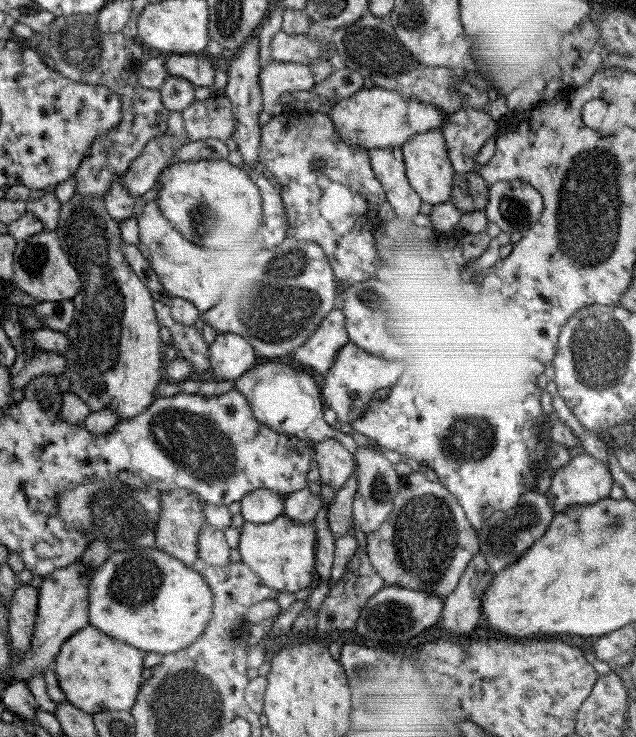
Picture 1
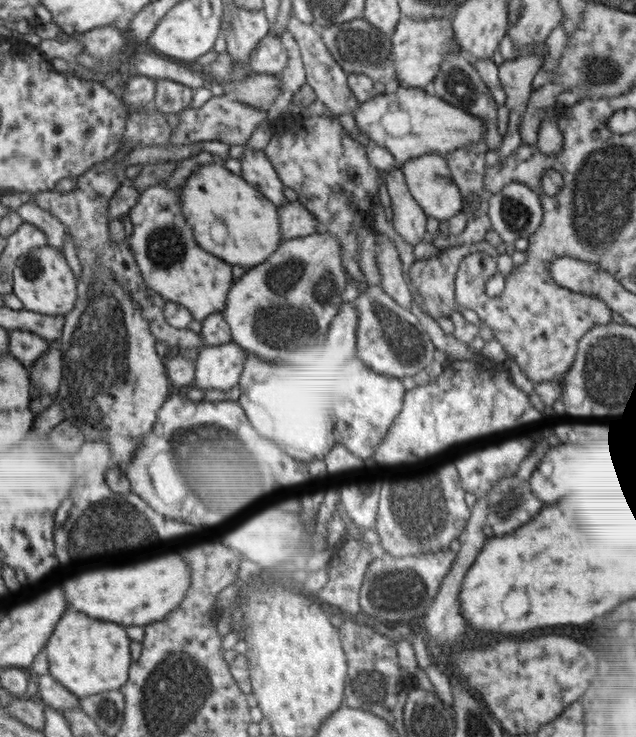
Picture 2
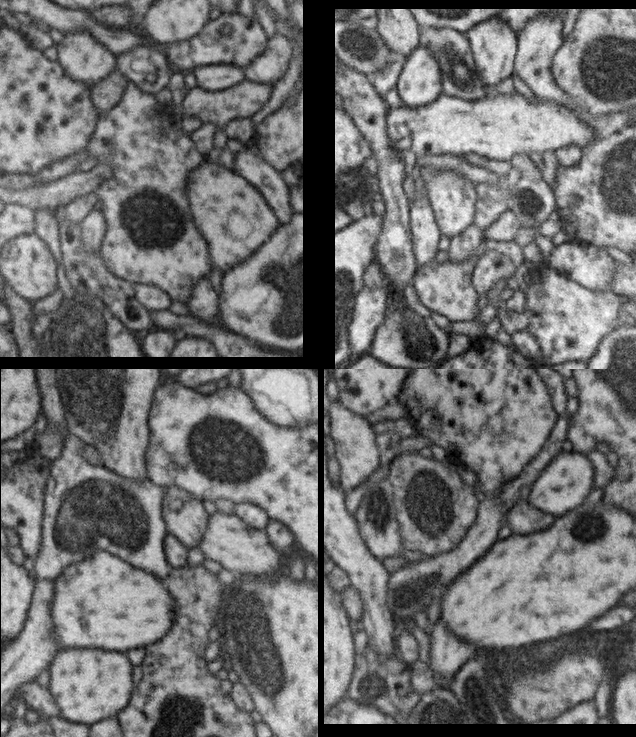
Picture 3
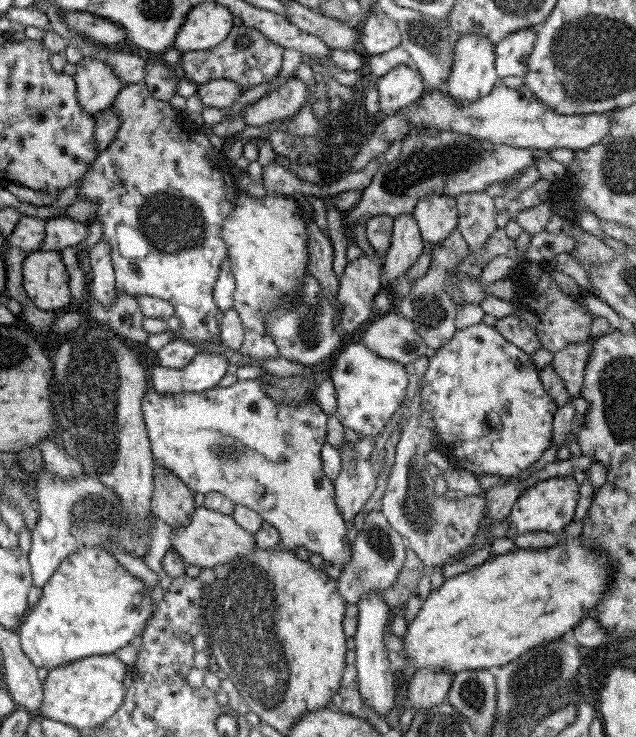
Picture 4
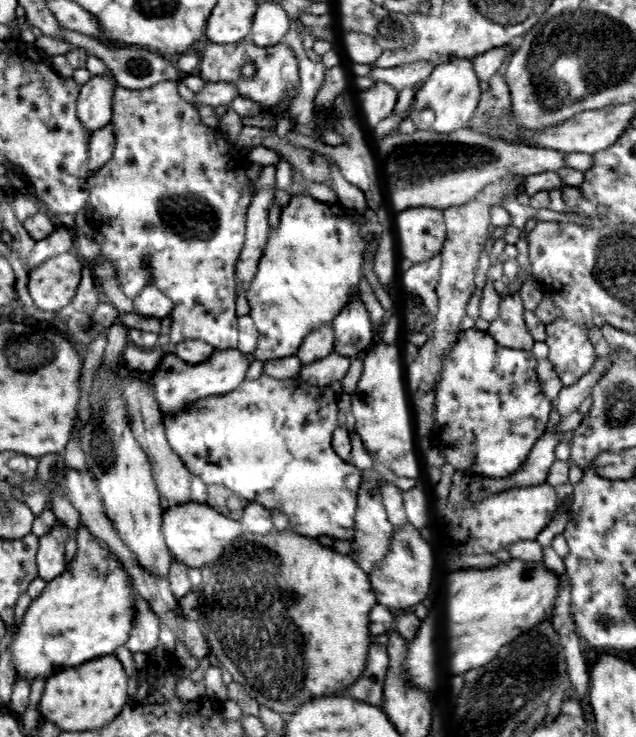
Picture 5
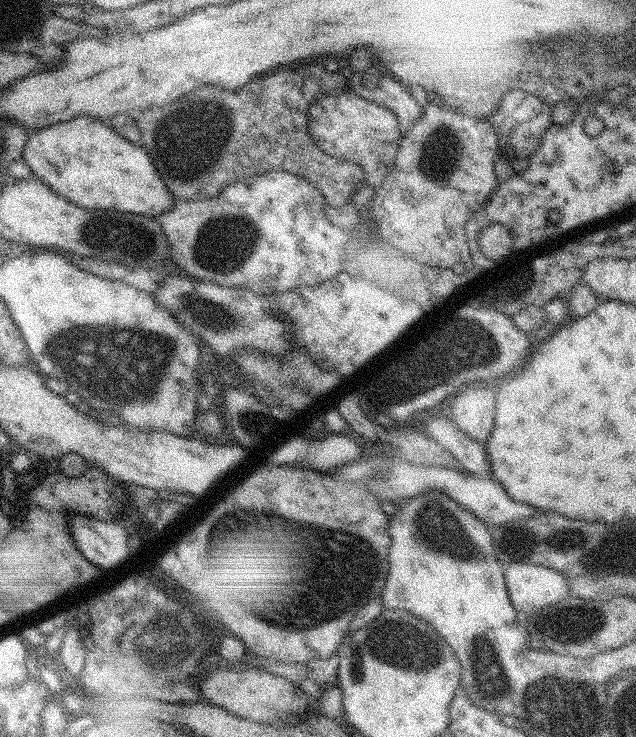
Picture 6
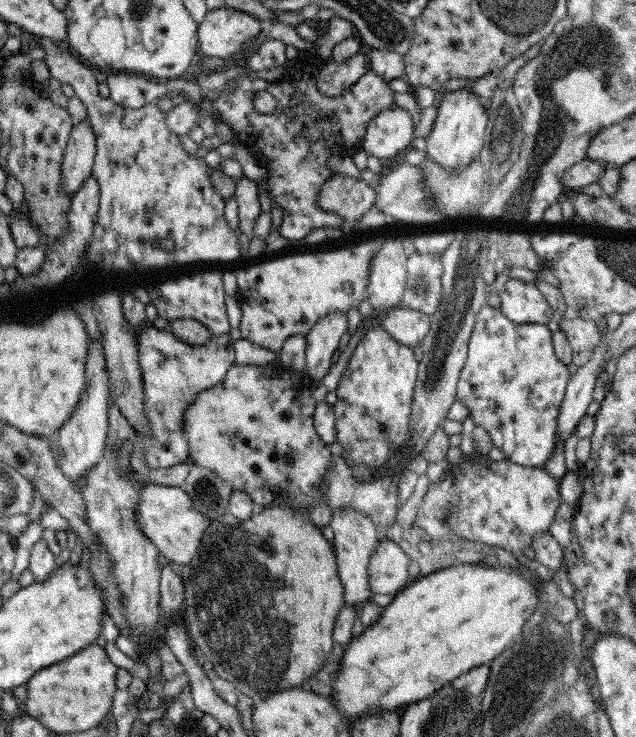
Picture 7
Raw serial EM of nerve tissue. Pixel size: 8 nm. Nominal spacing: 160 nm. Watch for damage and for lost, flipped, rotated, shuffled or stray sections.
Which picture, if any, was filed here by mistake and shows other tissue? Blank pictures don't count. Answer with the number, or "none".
6

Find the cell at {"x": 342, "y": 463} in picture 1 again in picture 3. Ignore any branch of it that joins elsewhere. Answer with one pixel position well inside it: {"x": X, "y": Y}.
{"x": 355, "y": 450}

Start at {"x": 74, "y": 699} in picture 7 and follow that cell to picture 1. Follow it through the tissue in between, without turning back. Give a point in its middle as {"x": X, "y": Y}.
{"x": 98, "y": 675}

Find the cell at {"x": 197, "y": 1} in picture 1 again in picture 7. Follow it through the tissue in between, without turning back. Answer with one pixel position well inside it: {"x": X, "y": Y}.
{"x": 221, "y": 33}

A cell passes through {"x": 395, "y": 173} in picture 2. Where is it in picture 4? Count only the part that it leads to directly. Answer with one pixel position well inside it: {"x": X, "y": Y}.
{"x": 406, "y": 246}

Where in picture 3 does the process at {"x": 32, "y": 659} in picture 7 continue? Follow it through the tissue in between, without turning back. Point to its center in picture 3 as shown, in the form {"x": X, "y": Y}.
{"x": 103, "y": 604}

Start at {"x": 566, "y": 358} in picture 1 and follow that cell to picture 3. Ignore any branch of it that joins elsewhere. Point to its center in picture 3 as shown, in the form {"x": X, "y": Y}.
{"x": 630, "y": 393}

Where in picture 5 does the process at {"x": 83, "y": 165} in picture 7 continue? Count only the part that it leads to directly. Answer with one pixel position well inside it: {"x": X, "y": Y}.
{"x": 95, "y": 97}

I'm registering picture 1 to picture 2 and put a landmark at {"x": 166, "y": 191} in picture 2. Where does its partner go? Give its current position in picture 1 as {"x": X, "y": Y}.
{"x": 164, "y": 185}

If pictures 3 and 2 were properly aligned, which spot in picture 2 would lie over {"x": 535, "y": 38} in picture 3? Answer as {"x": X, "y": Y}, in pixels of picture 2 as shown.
{"x": 520, "y": 36}

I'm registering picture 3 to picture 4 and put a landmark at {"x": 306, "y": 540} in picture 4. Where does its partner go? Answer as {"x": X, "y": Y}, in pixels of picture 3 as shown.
{"x": 307, "y": 540}

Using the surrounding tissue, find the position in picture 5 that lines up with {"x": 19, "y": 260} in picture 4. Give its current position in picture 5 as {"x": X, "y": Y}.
{"x": 27, "y": 258}

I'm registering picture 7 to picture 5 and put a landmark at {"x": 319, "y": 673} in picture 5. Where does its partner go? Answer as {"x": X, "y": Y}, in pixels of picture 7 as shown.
{"x": 298, "y": 671}

